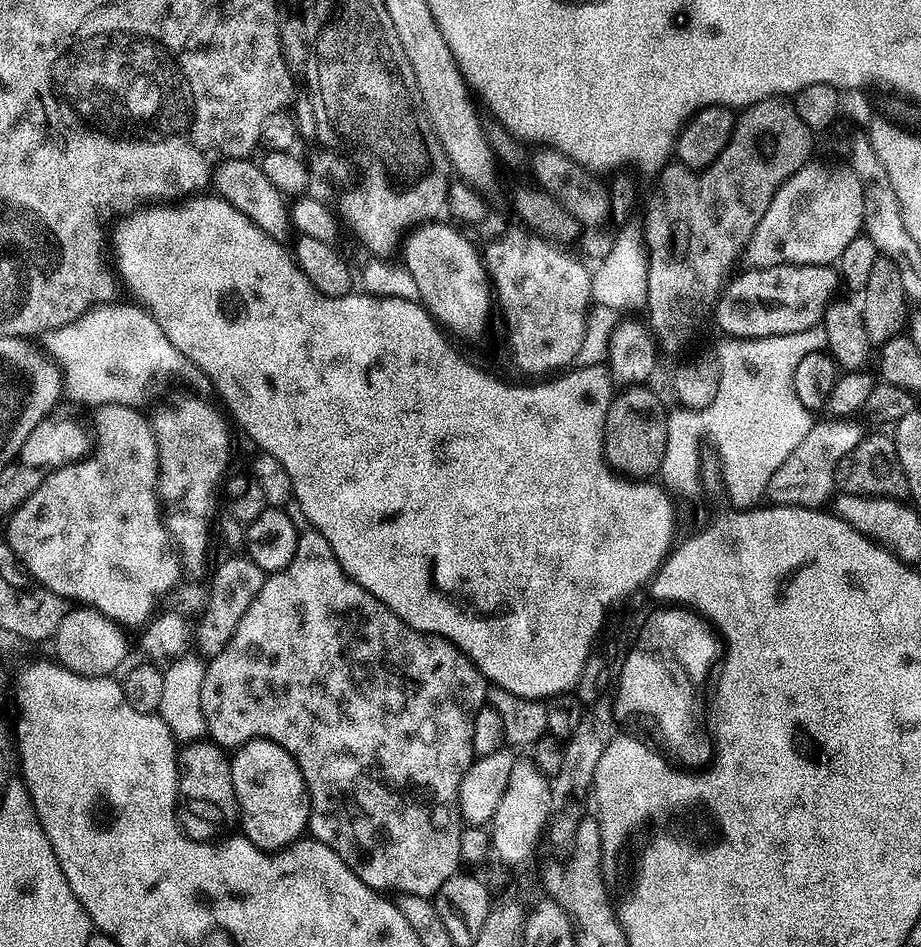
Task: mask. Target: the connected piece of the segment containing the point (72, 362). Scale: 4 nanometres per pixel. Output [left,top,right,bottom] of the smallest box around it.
[52,303,188,407]

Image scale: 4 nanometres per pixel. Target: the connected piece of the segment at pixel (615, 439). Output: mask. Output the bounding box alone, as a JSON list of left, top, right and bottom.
[604,386,668,478]

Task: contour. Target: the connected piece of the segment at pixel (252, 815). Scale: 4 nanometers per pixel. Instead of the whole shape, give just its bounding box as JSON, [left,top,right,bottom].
[232,740,308,852]

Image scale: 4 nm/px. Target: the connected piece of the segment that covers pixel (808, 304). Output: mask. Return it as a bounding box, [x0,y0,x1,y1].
[714,264,842,338]

